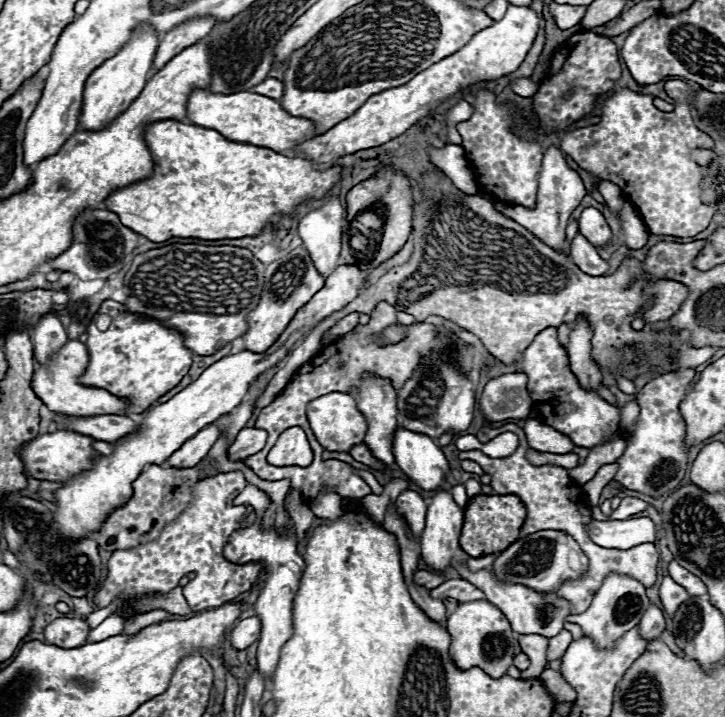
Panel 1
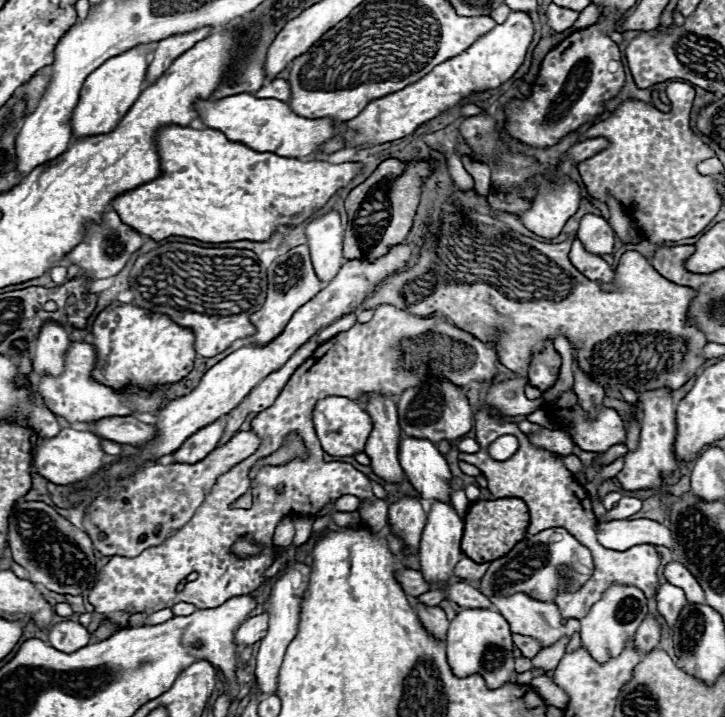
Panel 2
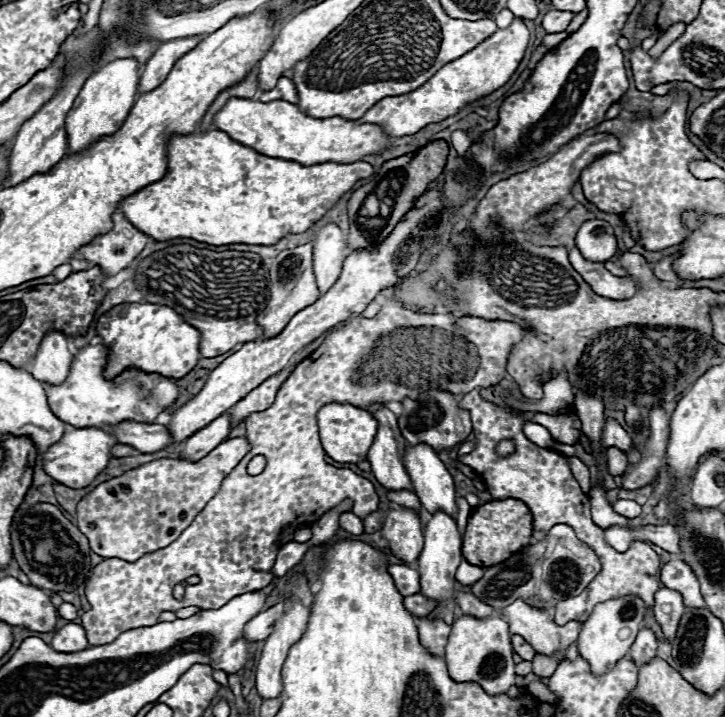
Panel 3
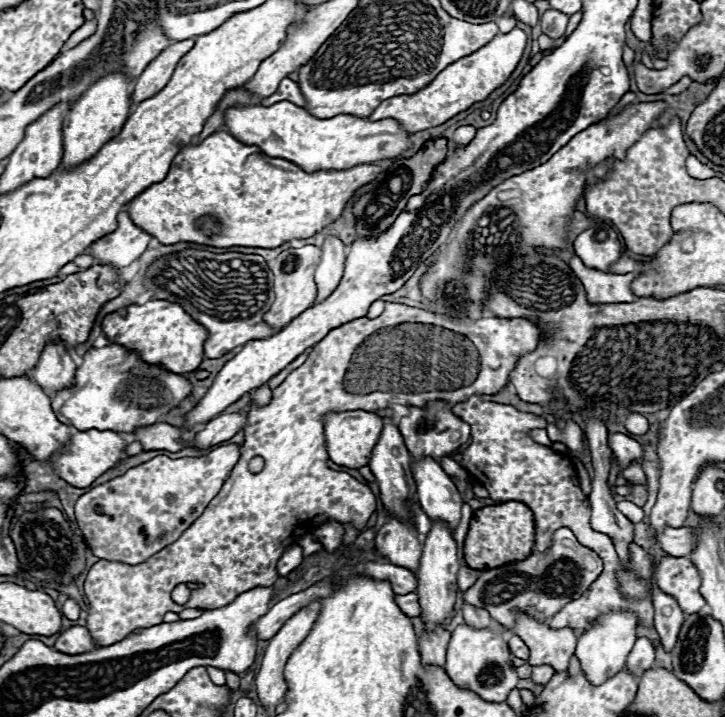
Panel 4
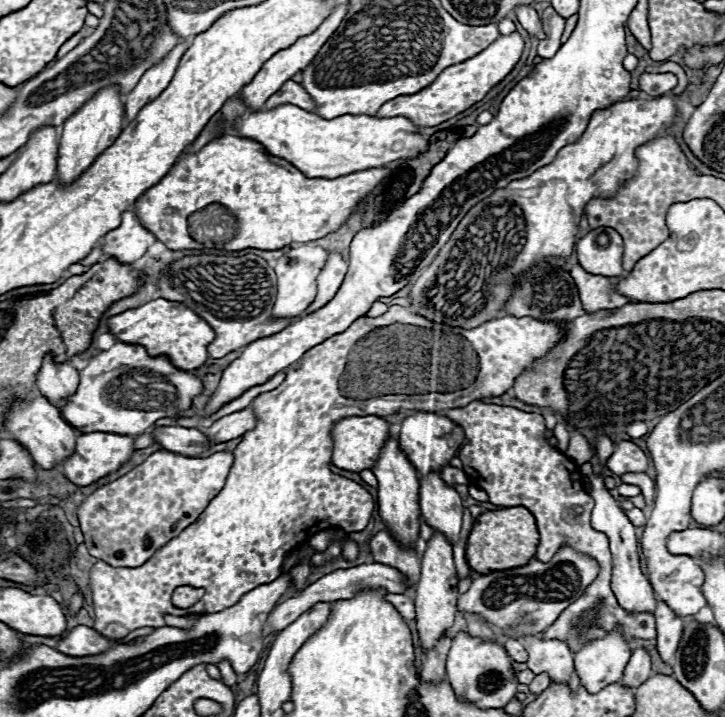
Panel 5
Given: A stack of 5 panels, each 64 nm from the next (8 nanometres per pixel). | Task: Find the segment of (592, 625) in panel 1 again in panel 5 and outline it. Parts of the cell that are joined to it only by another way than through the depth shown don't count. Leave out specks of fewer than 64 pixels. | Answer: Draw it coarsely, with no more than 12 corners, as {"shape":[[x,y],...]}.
{"shape":[[618,632],[586,644],[574,656],[588,694],[620,682],[630,660]]}

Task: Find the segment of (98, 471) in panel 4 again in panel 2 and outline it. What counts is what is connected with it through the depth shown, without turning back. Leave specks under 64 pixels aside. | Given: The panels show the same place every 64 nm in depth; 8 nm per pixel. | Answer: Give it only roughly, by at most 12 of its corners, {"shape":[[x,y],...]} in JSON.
{"shape":[[62,428],[34,448],[54,484],[86,482],[104,466],[102,440]]}

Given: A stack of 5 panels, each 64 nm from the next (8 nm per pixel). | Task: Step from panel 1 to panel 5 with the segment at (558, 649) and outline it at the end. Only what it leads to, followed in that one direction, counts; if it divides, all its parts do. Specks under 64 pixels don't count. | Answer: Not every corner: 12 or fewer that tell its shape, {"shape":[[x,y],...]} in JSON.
{"shape":[[546,674],[530,682],[530,694],[540,696],[548,686]]}

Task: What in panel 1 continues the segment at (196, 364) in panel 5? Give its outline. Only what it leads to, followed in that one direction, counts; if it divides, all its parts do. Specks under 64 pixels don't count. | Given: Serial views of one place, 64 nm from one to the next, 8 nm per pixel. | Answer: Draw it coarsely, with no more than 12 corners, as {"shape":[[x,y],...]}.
{"shape":[[106,300],[80,382],[144,412],[190,370],[184,336]]}

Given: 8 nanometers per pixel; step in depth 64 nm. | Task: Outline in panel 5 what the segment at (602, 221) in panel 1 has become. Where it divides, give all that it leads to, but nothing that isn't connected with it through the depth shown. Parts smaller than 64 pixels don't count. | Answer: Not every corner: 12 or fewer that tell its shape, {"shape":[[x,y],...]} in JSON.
{"shape":[[596,228],[576,242],[590,274],[620,276],[622,238]]}

